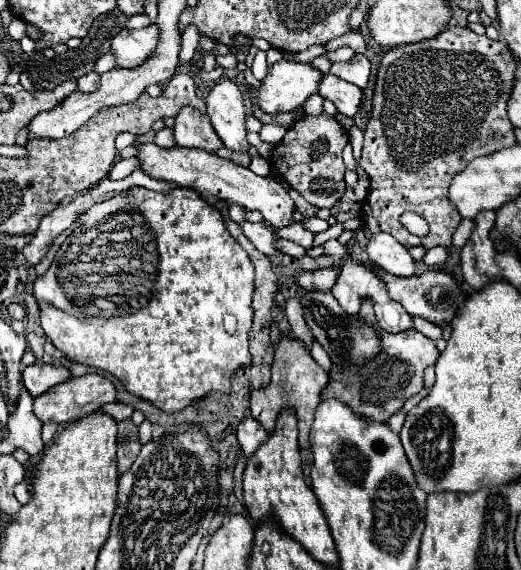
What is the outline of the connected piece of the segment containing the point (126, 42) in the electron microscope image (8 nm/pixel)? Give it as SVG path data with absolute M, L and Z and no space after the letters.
M154 23L144 29L120 31L112 41L112 53L116 55L116 65L140 67L156 51L158 35L160 29Z

